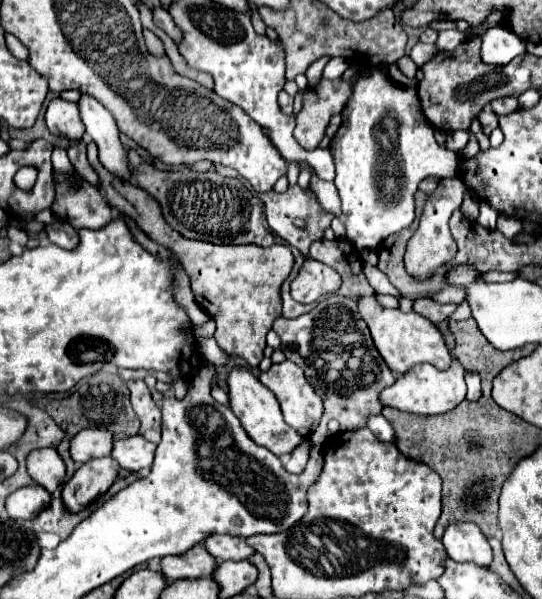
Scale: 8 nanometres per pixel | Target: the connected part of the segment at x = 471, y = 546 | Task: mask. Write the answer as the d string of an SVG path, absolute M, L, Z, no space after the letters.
M458 521L448 525L442 543L448 557L454 561L472 561L480 567L488 567L492 563L492 547L488 539L482 535L480 527L472 525L470 521Z

